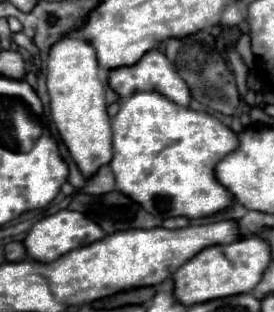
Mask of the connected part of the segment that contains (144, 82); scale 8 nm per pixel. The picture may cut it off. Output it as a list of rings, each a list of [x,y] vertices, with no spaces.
[[[150,49],[134,65],[110,69],[108,85],[122,99],[136,91],[158,91],[178,105],[190,103],[188,85],[184,85],[184,79],[176,73],[176,69],[172,69],[172,63],[158,49]]]

